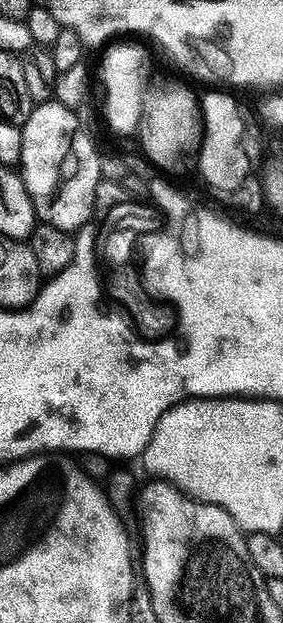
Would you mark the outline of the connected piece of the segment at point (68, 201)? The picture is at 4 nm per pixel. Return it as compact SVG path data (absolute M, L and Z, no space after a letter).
M54 99L36 104L21 127L21 159L17 166L29 191L36 218L44 225L52 225L70 234L87 220L92 220L95 192L101 179L101 153L95 150L94 143L79 126L79 115L76 110Z

